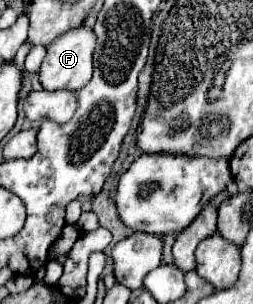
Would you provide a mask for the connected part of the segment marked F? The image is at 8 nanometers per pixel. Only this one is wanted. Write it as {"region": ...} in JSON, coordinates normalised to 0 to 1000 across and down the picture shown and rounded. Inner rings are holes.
{"region":[[[308,86],[269,99],[261,112],[229,118],[221,138],[190,151],[190,178],[166,204],[158,224],[158,270],[182,296],[229,296],[229,289],[269,289],[269,296],[316,296],[332,289],[356,257],[364,257],[364,197],[372,197],[372,158],[379,158],[379,112],[348,86]]]}

